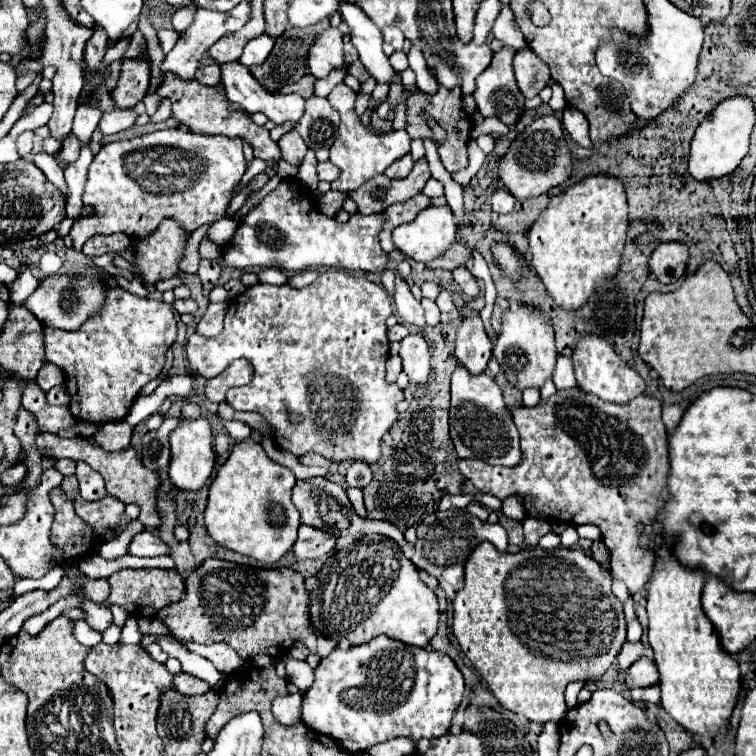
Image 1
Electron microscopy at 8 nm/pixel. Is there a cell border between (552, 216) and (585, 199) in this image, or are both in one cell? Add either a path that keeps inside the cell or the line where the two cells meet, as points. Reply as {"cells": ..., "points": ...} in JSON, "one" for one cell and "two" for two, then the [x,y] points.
{"cells":"one","points":[[568,207]]}

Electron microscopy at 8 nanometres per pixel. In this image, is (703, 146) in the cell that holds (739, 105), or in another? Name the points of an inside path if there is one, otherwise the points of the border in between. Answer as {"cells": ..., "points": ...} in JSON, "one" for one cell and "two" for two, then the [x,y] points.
{"cells":"one","points":[[722,128]]}

